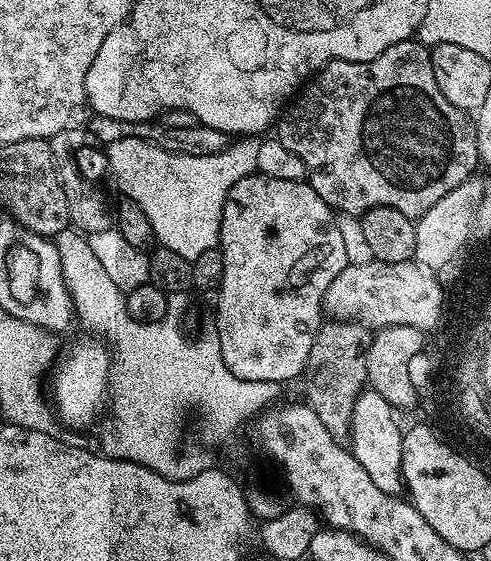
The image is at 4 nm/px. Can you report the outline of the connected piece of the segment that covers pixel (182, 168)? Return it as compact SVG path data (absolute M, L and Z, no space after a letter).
M253 136L230 141L227 149L213 156L169 154L163 148L152 146L149 142L138 138L120 138L118 142L108 143L107 150L109 150L109 166L113 169L113 178L121 189L120 193L135 200L135 204L143 208L147 220L151 220L156 241L162 247L171 249L190 260L220 243L223 204L234 184L256 171L259 160L259 141Z

